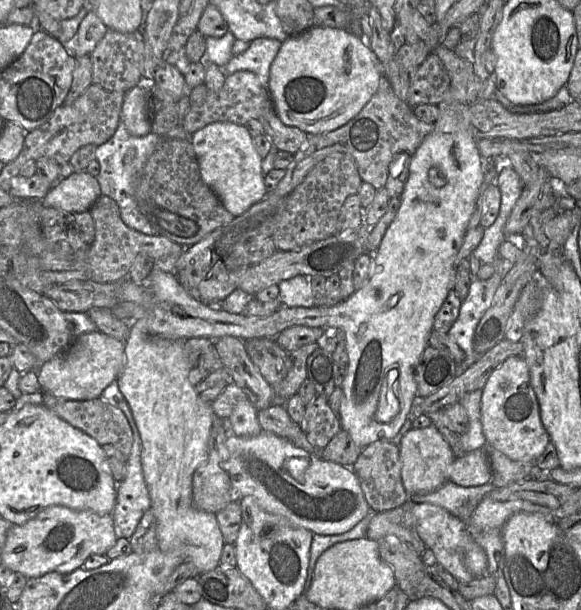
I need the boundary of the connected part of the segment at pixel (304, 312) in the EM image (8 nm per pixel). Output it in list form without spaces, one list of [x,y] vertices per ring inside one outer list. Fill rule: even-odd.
[[[449,91],[438,104],[439,116],[433,123],[433,130],[423,139],[414,152],[410,164],[409,178],[405,184],[398,213],[386,231],[377,251],[372,255],[370,279],[348,299],[333,307],[288,307],[281,306],[272,315],[248,317],[231,314],[199,302],[191,297],[173,273],[165,273],[152,268],[150,274],[136,283],[151,291],[148,306],[142,306],[148,333],[152,338],[185,341],[189,338],[202,337],[216,340],[232,336],[240,340],[253,338],[276,338],[286,328],[292,326],[337,328],[346,334],[348,365],[346,377],[342,384],[343,398],[340,405],[339,419],[341,429],[348,432],[354,443],[360,448],[378,441],[392,440],[407,419],[415,411],[417,402],[416,367],[420,362],[428,339],[433,330],[434,317],[453,289],[456,278],[456,256],[462,246],[469,220],[475,209],[475,201],[484,180],[484,160],[477,148],[477,140],[473,136],[468,104],[456,100]],[[392,370],[397,371],[394,394],[398,400],[399,410],[388,421],[376,417],[381,388],[385,378]]]

